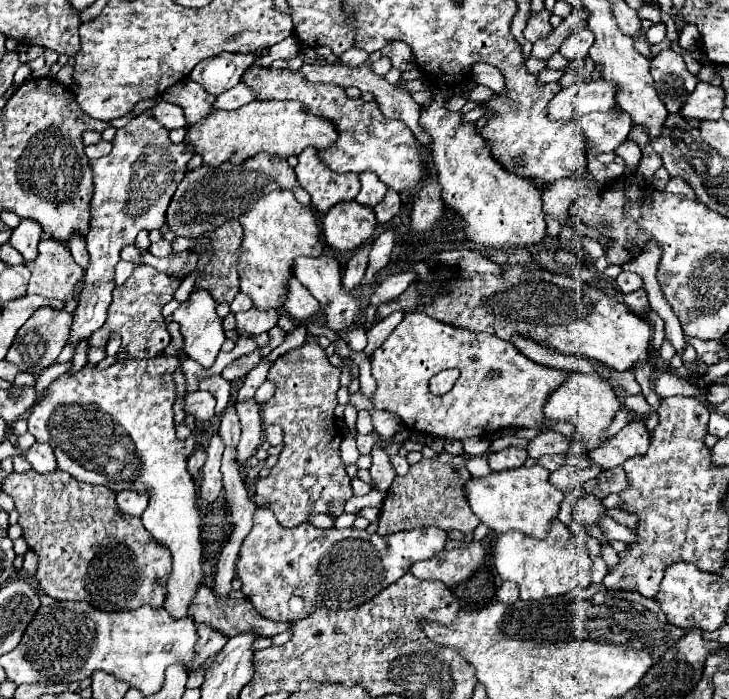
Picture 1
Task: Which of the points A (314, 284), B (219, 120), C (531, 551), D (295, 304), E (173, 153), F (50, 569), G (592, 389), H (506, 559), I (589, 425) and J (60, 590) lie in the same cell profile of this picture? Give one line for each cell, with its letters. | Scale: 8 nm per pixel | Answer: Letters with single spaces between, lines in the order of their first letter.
A
B
C H
D
E
F J
G I

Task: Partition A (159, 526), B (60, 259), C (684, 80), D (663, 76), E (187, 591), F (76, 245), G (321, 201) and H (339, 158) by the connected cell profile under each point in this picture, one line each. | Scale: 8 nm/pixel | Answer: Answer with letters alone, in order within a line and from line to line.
A E
B
C D
F
G
H

